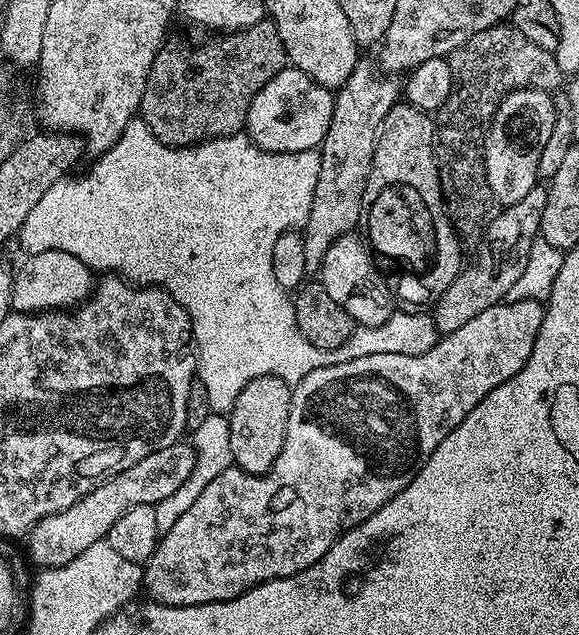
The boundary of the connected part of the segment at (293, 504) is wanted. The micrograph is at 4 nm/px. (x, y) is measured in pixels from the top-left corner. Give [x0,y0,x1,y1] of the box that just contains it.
[143,299,545,605]

